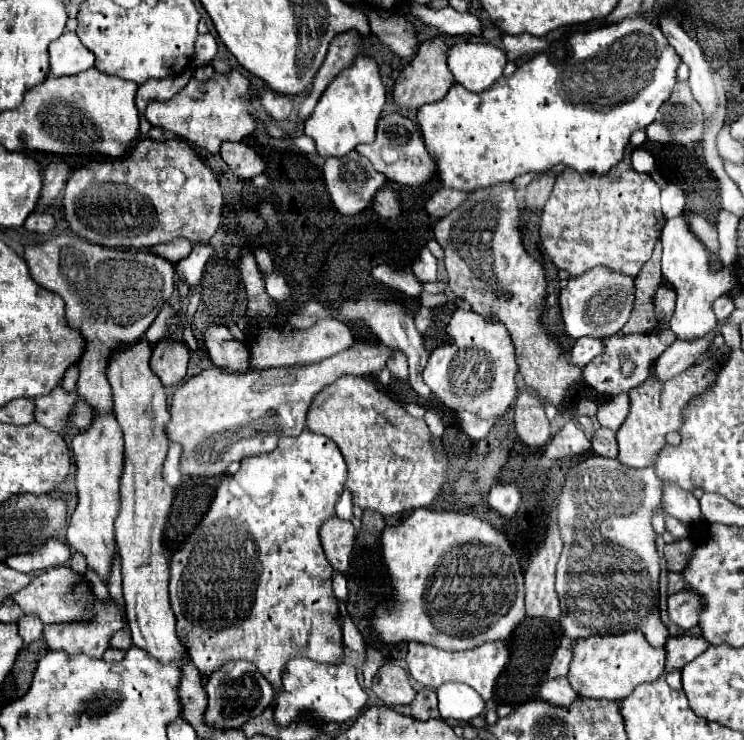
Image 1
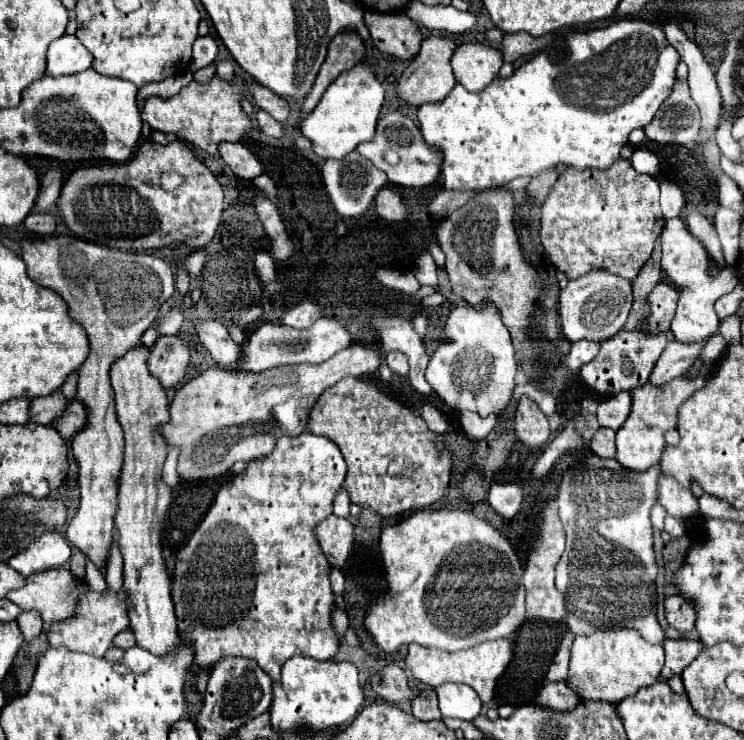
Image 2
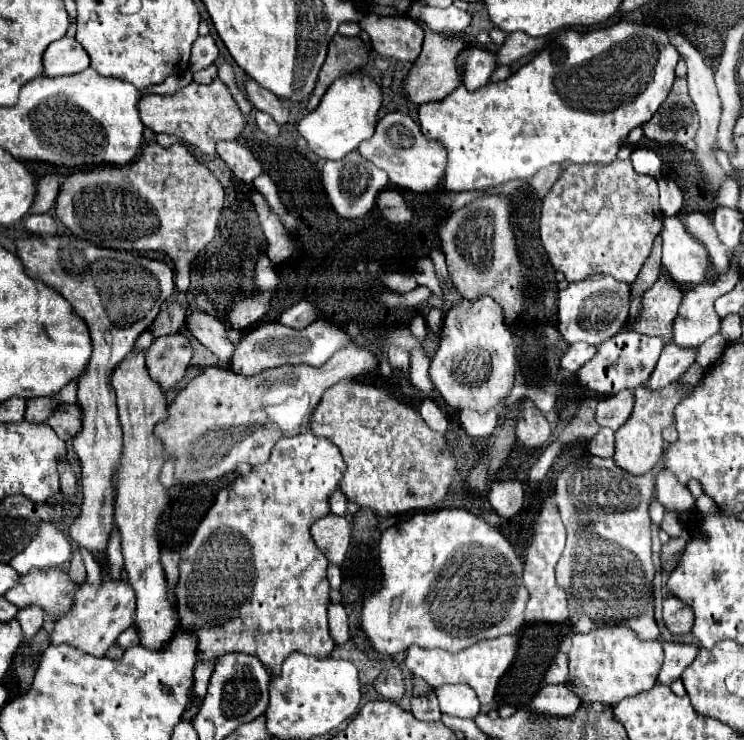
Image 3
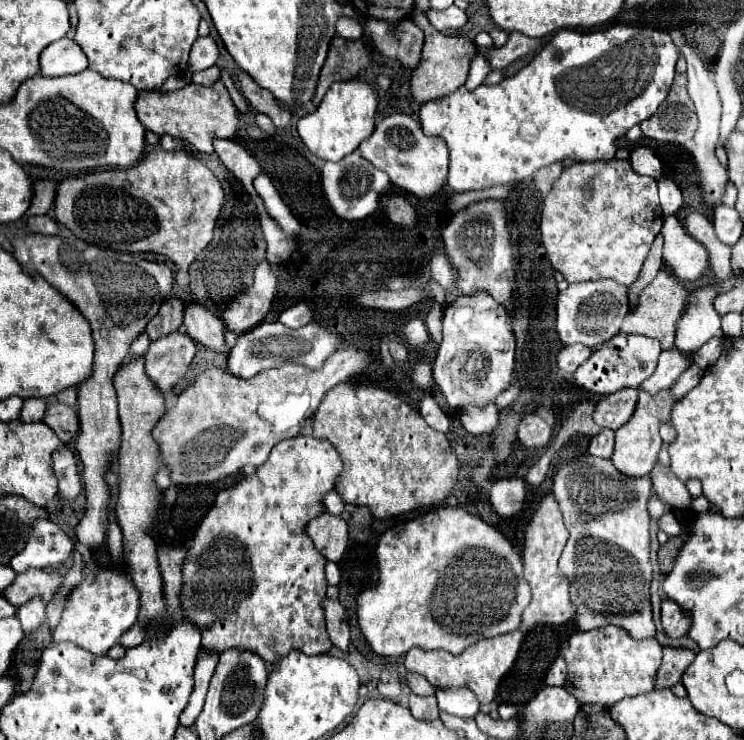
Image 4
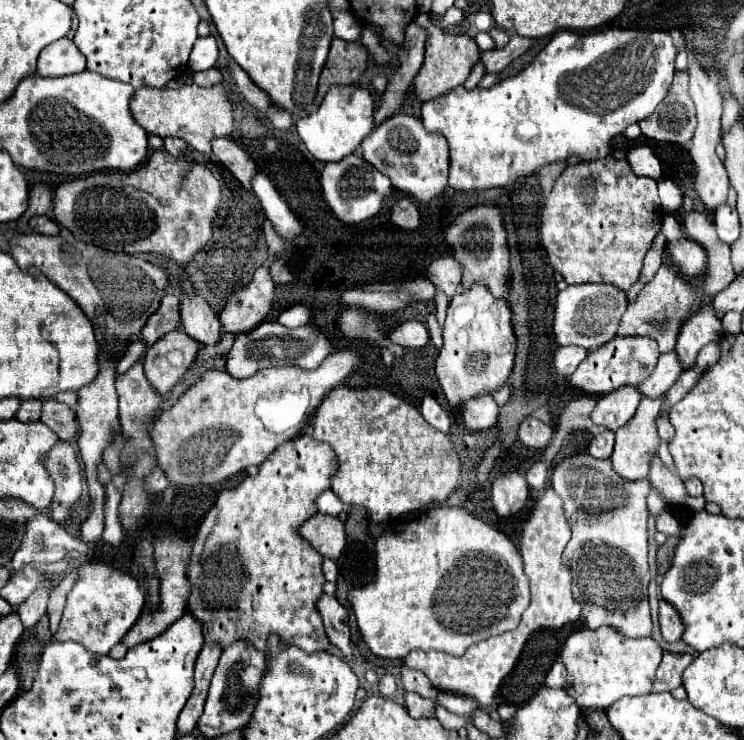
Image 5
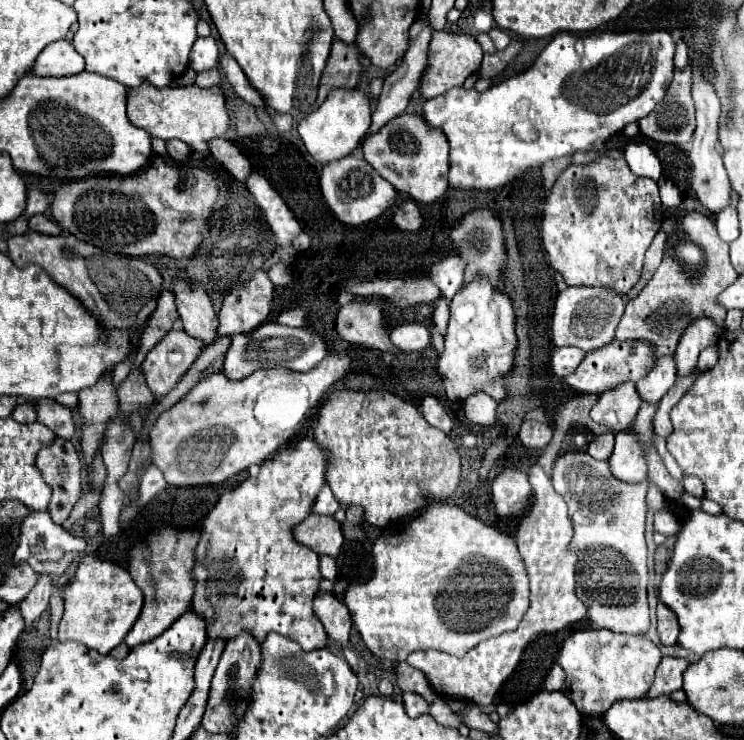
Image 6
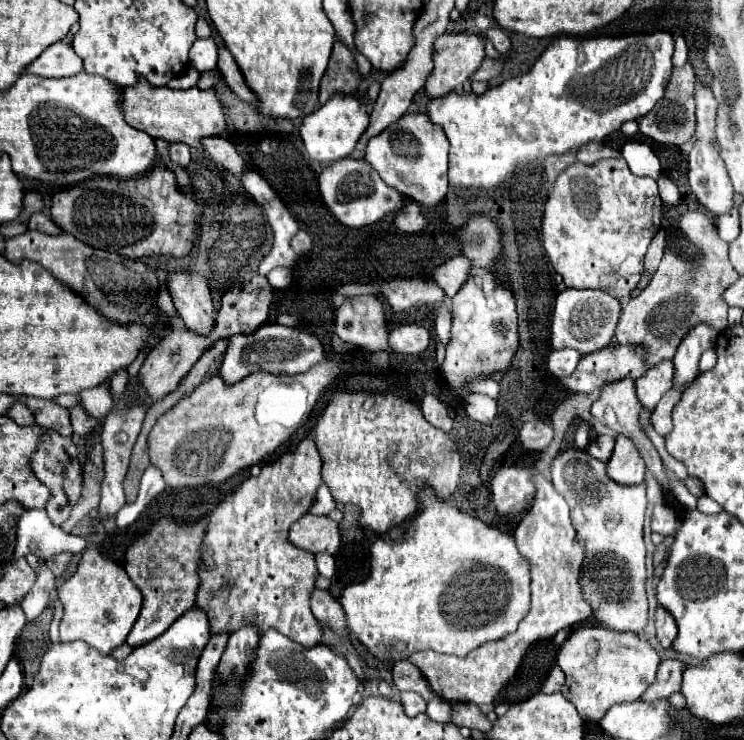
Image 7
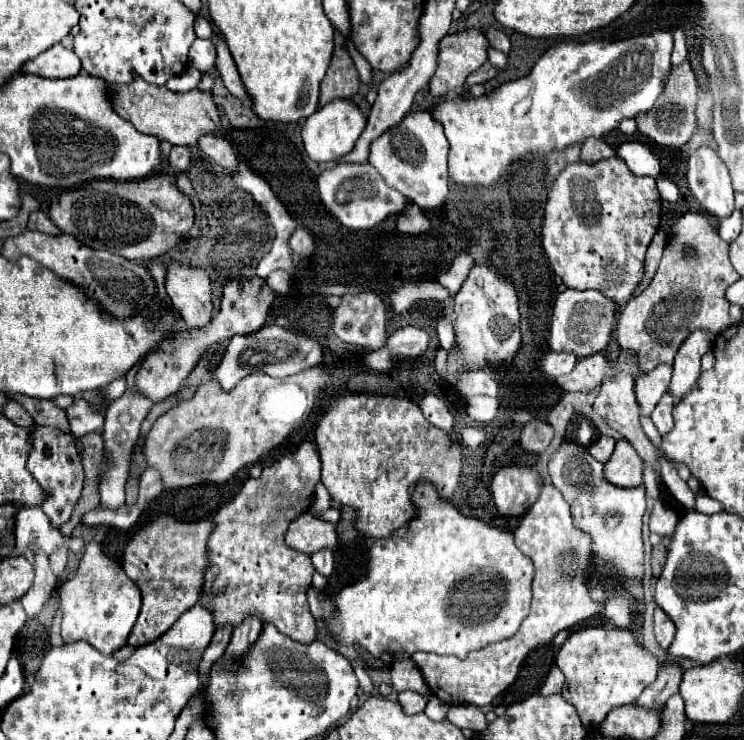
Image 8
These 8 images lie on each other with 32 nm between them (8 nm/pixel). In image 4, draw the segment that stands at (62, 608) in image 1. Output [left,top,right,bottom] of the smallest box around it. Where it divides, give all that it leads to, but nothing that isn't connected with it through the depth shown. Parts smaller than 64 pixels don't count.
[2,568,62,606]

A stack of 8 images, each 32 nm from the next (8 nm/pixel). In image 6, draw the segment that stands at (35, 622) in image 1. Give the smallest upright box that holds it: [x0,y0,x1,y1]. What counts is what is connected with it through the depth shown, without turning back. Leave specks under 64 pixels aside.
[18,572,54,626]

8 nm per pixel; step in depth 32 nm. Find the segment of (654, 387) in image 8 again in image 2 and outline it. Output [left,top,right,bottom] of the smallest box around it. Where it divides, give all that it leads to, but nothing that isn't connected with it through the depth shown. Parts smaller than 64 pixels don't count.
[650,342,704,386]

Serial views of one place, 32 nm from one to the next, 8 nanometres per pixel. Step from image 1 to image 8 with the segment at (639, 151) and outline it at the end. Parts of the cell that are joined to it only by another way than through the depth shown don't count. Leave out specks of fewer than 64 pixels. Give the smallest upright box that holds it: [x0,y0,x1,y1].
[616,142,660,178]

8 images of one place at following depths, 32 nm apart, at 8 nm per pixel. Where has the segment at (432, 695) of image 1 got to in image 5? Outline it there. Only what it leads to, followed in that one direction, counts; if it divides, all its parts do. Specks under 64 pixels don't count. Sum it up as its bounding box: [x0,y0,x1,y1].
[406,692,434,718]

